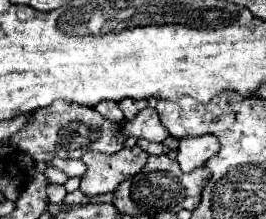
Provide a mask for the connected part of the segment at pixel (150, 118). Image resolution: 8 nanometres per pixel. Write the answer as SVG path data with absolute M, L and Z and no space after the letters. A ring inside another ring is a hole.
M145 108L141 110L133 120L127 120L119 126L121 134L125 136L135 136L135 138L145 138L149 142L163 142L169 134L163 128L159 116L155 110Z

